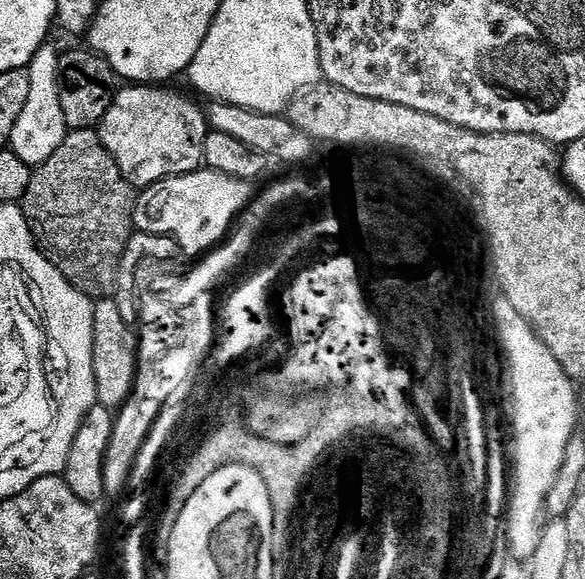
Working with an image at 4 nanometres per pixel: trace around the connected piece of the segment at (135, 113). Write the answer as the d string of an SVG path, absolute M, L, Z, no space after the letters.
M129 83L118 88L111 107L107 115L103 115L99 126L103 147L111 155L111 159L115 159L123 179L127 179L127 183L137 191L166 181L168 177L196 173L203 165L201 155L207 132L206 114L191 98L169 88L173 87L158 87L153 83Z

